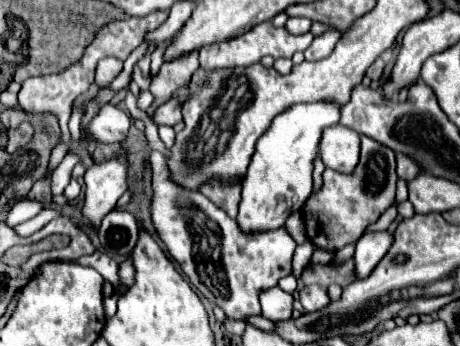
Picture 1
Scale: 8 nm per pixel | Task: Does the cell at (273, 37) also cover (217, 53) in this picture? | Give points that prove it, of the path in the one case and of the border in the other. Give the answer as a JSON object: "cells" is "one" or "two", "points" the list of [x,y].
{"cells":"one","points":[[245,49]]}

